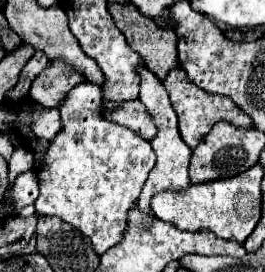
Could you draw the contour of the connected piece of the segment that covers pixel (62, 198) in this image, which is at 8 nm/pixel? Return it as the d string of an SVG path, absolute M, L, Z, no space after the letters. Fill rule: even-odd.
M86 82L70 90L66 100L60 106L62 114L62 132L50 140L50 150L44 156L42 166L36 170L40 182L40 196L36 200L36 212L40 216L58 216L70 226L78 228L84 236L92 240L96 254L104 254L108 248L116 246L126 228L128 210L138 202L138 194L148 178L148 172L156 164L156 154L148 140L140 138L134 130L122 128L116 122L110 122L100 112L102 94L100 86Z

